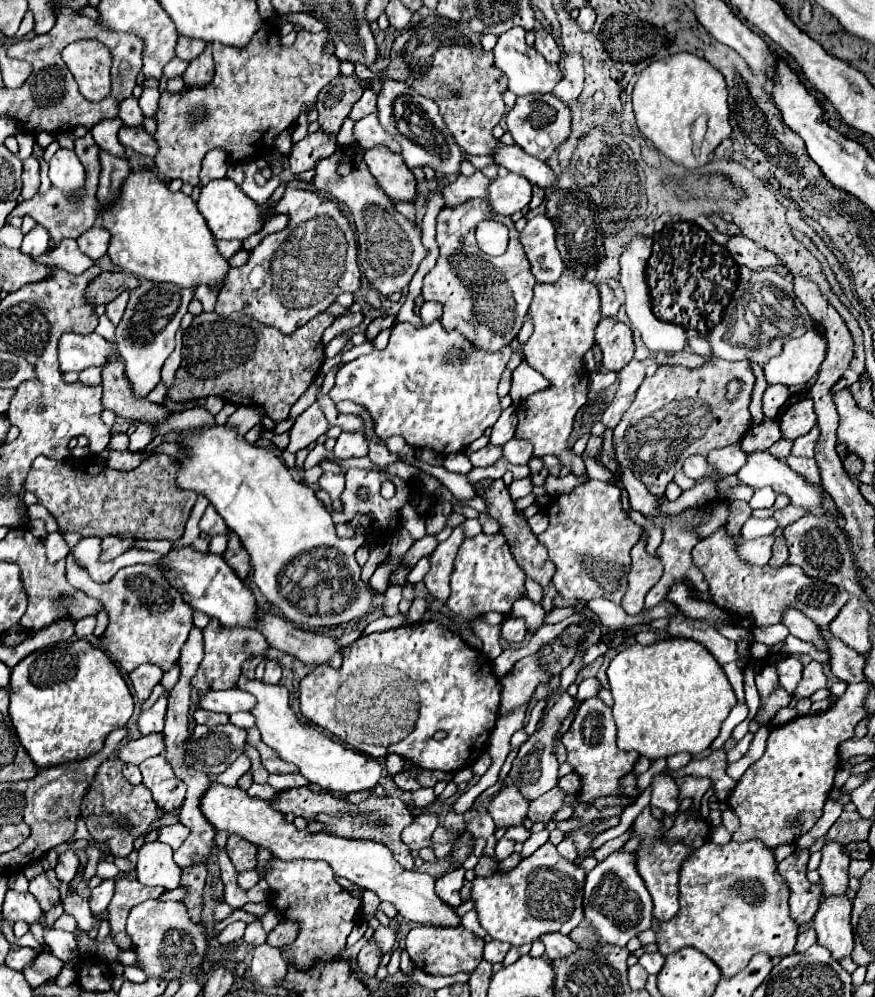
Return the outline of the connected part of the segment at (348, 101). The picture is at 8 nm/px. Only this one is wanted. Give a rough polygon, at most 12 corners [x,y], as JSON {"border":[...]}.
{"border":[[339,74],[317,96],[319,124],[337,134],[363,94],[357,74]]}

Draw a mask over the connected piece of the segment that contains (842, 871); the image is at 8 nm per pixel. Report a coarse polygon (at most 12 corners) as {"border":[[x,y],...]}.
{"border":[[841,844],[821,850],[823,900],[849,890],[849,858]]}

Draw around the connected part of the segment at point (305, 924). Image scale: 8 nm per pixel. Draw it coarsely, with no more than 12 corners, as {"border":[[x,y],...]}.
{"border":[[273,858],[269,902],[299,924],[281,948],[309,970],[345,948],[363,900],[327,862]]}

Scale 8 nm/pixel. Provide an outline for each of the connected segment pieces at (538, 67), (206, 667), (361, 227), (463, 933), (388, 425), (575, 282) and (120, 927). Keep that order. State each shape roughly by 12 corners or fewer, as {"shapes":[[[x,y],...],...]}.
{"shapes":[[[527,30],[497,38],[495,66],[517,96],[553,92],[563,78],[527,48]],[[203,628],[205,658],[191,686],[199,694],[235,688],[249,658],[271,648],[261,632]],[[369,114],[311,184],[349,210],[377,292],[411,282],[421,228],[375,184],[363,152],[399,144]],[[417,926],[405,938],[415,968],[453,976],[483,960],[467,928]],[[397,322],[329,398],[445,455],[501,414],[511,354]],[[565,270],[535,284],[525,344],[549,386],[523,400],[515,438],[583,476],[567,448],[587,400],[583,354],[599,292]],[[135,878],[115,882],[107,908],[111,938],[131,948],[125,920],[133,906],[159,898],[165,890]]]}

